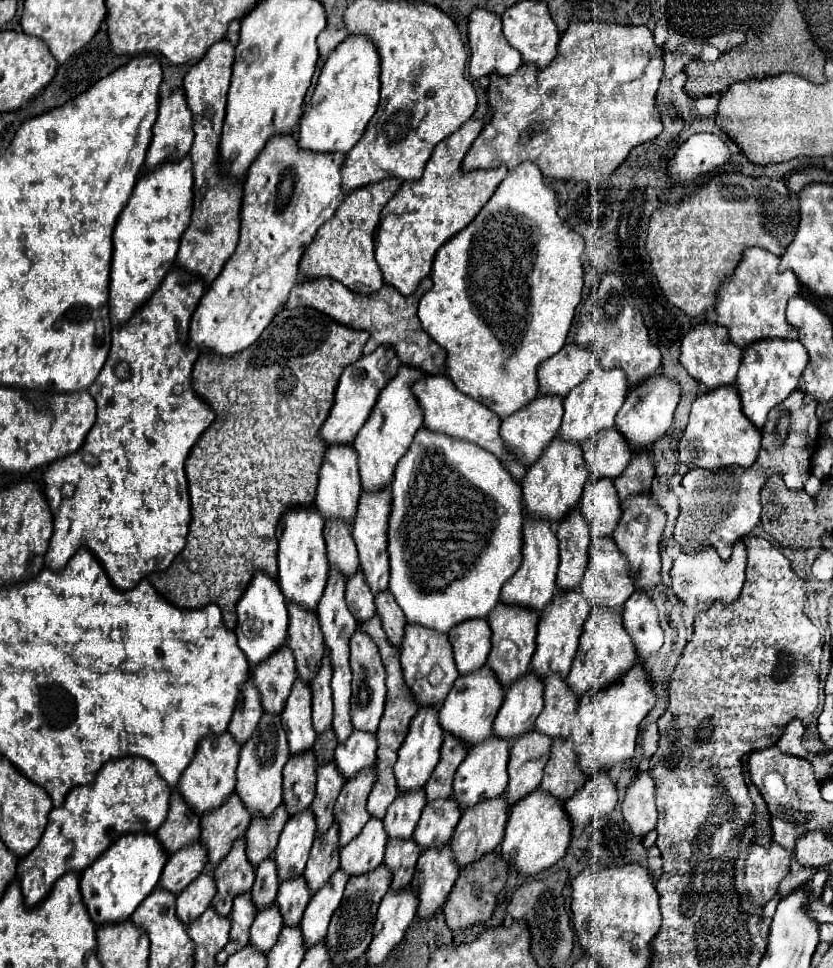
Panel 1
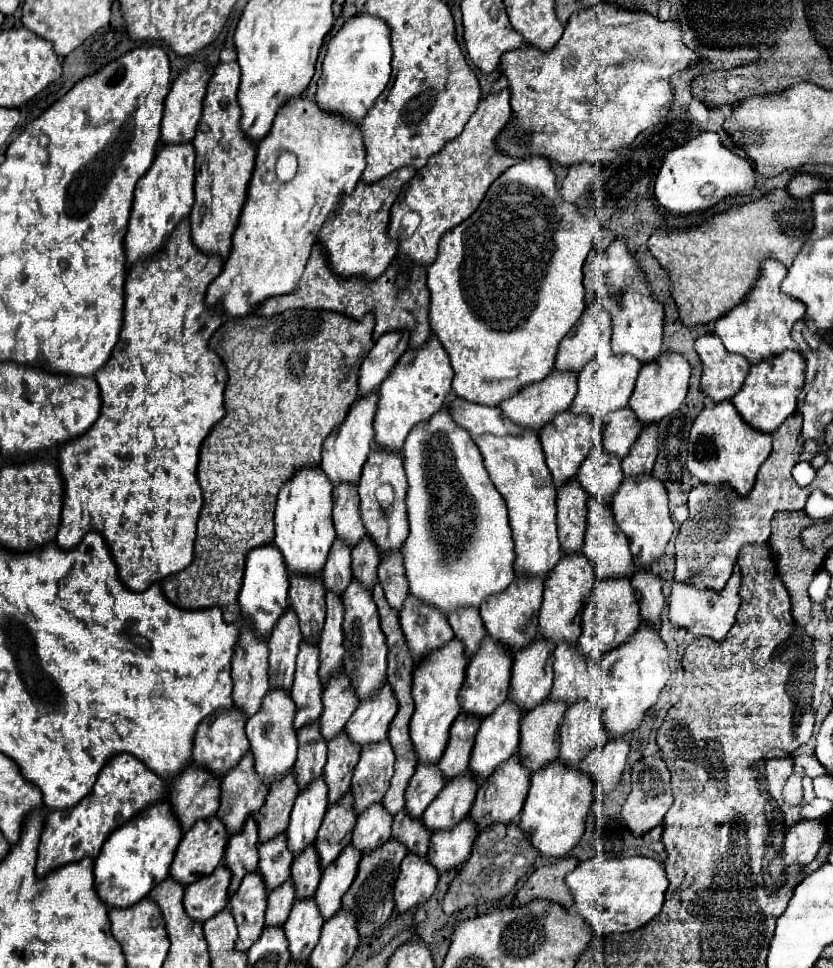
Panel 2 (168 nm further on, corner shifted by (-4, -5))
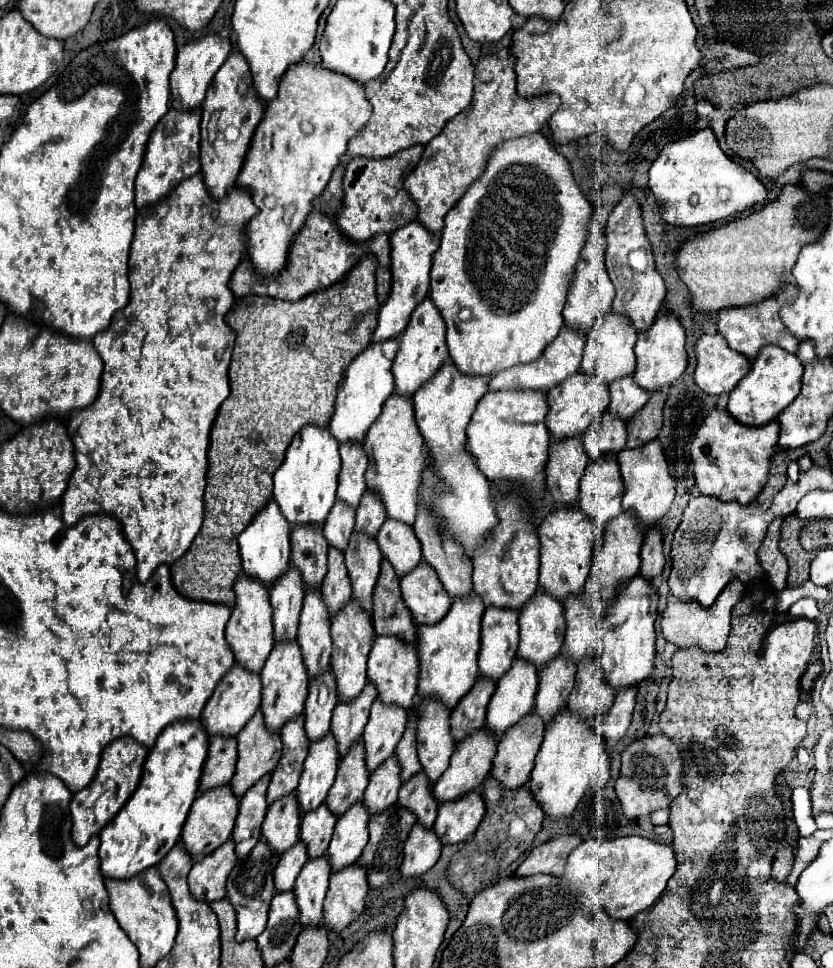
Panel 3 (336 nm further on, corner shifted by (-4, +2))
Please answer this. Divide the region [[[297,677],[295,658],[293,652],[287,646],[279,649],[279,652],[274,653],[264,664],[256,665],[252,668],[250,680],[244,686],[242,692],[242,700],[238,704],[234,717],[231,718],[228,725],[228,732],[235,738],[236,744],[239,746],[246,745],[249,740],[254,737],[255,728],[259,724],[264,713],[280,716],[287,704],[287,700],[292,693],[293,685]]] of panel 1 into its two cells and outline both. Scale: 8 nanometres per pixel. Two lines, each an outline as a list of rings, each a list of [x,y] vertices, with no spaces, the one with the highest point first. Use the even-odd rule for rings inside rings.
[[[287,646],[264,664],[252,668],[250,681],[260,696],[264,713],[280,716],[292,693],[297,677],[295,658]]]
[[[248,680],[242,692],[242,700],[228,725],[228,732],[235,738],[236,744],[246,745],[254,737],[255,728],[257,728],[262,715],[264,715],[264,711],[260,706],[259,693],[256,692],[256,687],[252,682]]]

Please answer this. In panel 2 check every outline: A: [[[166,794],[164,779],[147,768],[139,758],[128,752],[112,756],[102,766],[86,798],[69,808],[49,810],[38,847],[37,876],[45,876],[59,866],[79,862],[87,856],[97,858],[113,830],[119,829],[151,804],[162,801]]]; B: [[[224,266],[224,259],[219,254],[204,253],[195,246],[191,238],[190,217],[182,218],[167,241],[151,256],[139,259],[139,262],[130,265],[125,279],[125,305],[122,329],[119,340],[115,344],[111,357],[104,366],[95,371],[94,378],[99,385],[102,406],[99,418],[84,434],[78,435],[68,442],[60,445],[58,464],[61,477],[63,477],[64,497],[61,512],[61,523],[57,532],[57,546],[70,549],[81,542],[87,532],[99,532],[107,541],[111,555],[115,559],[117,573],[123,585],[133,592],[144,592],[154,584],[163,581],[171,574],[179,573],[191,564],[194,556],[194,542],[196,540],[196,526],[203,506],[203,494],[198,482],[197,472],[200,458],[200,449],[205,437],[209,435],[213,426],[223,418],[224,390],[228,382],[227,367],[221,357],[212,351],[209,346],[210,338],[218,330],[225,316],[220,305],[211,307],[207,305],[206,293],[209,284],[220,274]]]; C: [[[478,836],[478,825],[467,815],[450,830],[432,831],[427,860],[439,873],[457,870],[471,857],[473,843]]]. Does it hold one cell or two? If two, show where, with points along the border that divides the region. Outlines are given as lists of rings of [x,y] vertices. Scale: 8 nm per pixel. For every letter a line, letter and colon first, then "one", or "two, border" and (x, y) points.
A: one
B: one
C: one

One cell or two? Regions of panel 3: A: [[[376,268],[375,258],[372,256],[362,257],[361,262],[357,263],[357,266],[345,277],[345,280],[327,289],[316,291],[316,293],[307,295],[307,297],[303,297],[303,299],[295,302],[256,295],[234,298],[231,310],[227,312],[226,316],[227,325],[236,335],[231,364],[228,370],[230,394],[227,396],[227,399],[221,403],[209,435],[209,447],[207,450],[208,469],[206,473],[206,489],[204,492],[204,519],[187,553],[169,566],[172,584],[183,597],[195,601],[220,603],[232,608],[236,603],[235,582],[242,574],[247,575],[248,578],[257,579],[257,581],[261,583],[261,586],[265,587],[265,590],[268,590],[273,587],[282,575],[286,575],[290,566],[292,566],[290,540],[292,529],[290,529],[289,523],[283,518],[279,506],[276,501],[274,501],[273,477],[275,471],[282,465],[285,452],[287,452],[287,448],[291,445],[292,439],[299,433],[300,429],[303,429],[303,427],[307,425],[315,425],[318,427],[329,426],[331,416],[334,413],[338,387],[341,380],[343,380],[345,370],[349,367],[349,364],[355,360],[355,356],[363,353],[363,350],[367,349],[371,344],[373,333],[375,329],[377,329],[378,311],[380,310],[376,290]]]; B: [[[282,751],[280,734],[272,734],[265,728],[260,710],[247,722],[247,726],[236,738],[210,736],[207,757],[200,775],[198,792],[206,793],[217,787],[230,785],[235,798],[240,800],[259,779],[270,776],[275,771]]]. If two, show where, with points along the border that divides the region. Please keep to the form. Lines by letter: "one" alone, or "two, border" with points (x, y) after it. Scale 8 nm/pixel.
A: two, border (272, 497), (237, 537), (243, 573)
B: two, border (236, 738), (237, 757), (230, 784)

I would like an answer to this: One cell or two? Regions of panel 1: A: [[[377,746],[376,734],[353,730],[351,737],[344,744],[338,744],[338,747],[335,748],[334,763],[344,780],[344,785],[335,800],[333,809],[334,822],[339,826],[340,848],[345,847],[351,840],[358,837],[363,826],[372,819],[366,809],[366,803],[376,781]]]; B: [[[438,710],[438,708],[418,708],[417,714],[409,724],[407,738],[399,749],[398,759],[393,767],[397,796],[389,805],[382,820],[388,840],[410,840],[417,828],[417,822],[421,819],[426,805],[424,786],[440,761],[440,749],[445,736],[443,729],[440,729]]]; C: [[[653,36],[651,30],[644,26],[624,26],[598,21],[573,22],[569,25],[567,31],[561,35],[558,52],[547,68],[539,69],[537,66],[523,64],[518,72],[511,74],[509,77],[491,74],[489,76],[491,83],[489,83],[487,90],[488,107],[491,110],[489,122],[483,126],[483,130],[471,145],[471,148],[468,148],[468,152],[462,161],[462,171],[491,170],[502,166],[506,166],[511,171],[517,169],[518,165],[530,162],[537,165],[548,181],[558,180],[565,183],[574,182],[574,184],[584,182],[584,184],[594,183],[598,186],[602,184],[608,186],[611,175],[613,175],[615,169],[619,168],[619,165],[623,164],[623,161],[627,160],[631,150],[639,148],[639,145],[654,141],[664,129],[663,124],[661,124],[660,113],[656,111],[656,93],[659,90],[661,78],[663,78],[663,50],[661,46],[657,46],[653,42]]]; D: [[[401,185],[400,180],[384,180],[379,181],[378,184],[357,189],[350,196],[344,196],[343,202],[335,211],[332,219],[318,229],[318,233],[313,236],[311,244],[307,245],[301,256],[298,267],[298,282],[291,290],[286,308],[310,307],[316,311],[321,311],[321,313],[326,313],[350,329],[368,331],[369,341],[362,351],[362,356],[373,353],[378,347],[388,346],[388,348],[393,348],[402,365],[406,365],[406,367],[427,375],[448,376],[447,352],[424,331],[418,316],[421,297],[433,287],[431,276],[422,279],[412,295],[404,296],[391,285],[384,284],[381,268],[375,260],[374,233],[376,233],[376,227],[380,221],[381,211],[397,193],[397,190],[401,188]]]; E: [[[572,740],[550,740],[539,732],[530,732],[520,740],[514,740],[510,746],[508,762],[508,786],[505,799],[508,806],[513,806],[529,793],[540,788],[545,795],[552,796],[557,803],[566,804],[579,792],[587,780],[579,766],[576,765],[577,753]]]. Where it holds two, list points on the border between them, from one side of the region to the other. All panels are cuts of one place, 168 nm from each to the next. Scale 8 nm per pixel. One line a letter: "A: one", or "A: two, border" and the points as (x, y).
A: two, border (374, 766), (365, 768), (357, 776), (344, 782)
B: two, border (423, 789), (421, 788), (410, 794), (397, 795)
C: one
D: two, border (298, 282), (328, 276), (362, 294), (379, 290), (384, 284)
E: two, border (552, 740), (549, 756), (544, 764), (540, 787)

